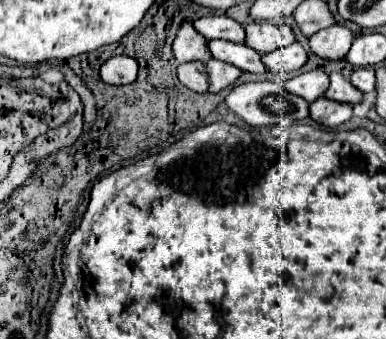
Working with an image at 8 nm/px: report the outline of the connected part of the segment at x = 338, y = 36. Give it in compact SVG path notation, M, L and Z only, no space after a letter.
M332 25L310 37L310 47L312 53L316 53L322 59L344 59L352 41L354 33L348 27Z

